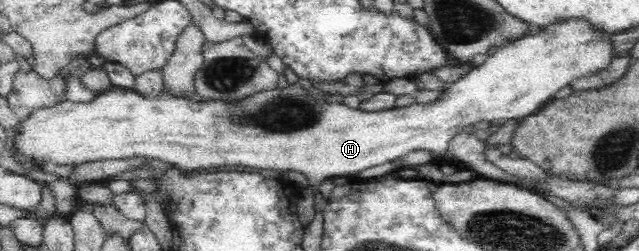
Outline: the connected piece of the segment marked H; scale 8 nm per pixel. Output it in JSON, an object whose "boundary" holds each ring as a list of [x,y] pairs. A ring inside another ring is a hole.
{"boundary":[[[558,18],[548,25],[537,28],[536,31],[530,31],[530,33],[522,34],[520,37],[507,42],[500,46],[493,54],[489,54],[489,57],[482,63],[482,65],[475,67],[472,71],[469,71],[462,79],[458,79],[453,84],[447,86],[442,92],[440,97],[430,104],[412,104],[403,108],[394,107],[387,110],[362,110],[359,107],[349,106],[345,102],[336,102],[336,100],[330,100],[323,95],[312,95],[310,91],[306,91],[304,87],[300,87],[298,84],[289,85],[280,89],[280,87],[274,86],[268,89],[258,91],[258,93],[252,93],[240,101],[214,101],[214,99],[208,99],[208,101],[195,101],[189,97],[184,96],[161,96],[158,98],[144,96],[140,94],[136,88],[126,89],[126,87],[116,87],[112,85],[110,89],[98,93],[87,102],[80,101],[60,101],[56,102],[50,107],[43,107],[42,109],[35,109],[20,125],[18,125],[18,135],[16,135],[16,148],[20,152],[24,152],[26,156],[32,156],[34,158],[34,165],[40,165],[40,163],[46,163],[50,161],[55,165],[73,165],[76,166],[79,163],[86,163],[87,161],[98,161],[103,159],[126,159],[134,157],[144,157],[149,159],[160,159],[176,166],[180,166],[182,169],[188,171],[194,170],[209,170],[210,167],[218,167],[221,165],[242,165],[244,167],[258,167],[258,169],[272,169],[285,173],[287,171],[299,171],[304,173],[308,178],[309,186],[306,189],[302,189],[300,193],[300,201],[298,201],[298,218],[300,223],[307,227],[307,224],[312,223],[316,209],[313,208],[314,193],[318,189],[318,185],[324,179],[333,178],[336,176],[347,176],[352,177],[364,169],[370,169],[376,165],[380,165],[386,162],[394,161],[394,159],[400,159],[404,157],[408,152],[412,150],[428,150],[433,153],[433,156],[447,157],[447,149],[449,147],[449,139],[452,139],[453,135],[456,135],[459,131],[467,130],[467,127],[474,125],[480,121],[492,122],[497,119],[520,119],[527,115],[532,115],[538,111],[546,102],[548,102],[553,95],[560,91],[562,87],[570,86],[570,83],[580,79],[580,77],[588,77],[588,75],[596,75],[600,71],[608,68],[610,63],[615,59],[614,55],[614,42],[612,42],[612,33],[604,32],[602,28],[598,28],[596,24],[592,24],[592,20],[588,18]]]}

